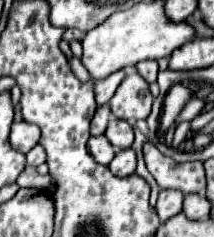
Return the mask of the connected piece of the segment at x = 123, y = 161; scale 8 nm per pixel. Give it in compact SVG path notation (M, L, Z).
M122 149L116 153L112 163L108 165L116 177L126 177L136 171L136 153L132 149Z

